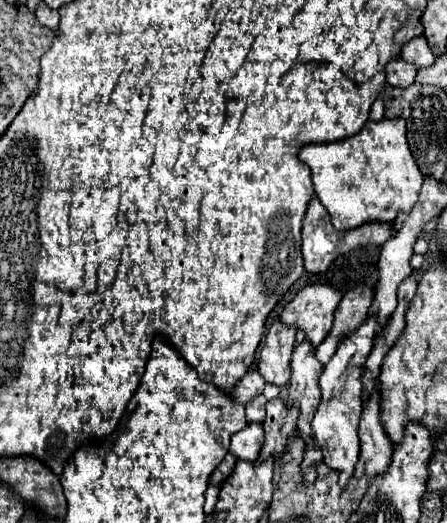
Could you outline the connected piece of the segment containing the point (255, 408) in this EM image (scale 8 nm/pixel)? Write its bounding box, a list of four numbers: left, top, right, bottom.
[245,394,267,422]

